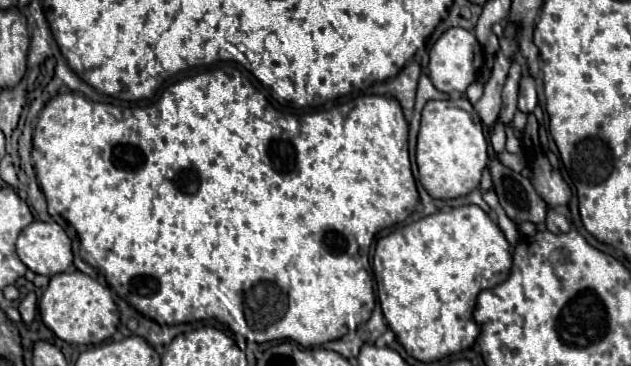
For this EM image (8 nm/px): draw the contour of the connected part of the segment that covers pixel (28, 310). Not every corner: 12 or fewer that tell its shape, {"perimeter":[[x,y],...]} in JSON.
{"perimeter":[[34,291],[20,300],[19,312],[25,326],[34,320],[37,295]]}

